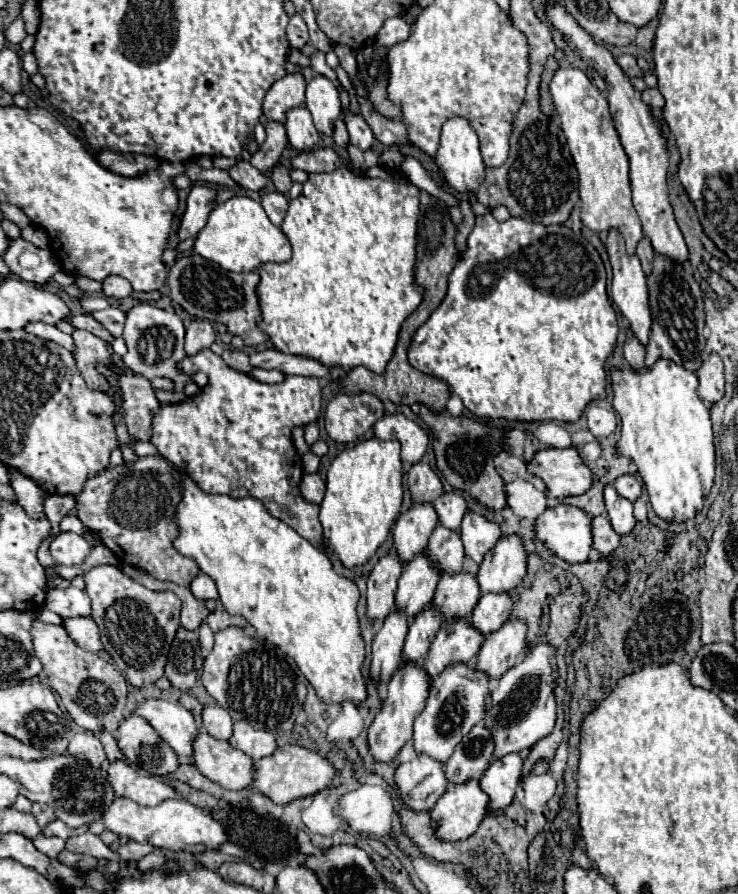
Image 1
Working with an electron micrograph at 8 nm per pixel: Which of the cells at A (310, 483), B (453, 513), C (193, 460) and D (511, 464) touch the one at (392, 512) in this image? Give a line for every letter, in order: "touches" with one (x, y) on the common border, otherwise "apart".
A: touches (325, 492)
B: apart
C: touches (321, 525)
D: apart

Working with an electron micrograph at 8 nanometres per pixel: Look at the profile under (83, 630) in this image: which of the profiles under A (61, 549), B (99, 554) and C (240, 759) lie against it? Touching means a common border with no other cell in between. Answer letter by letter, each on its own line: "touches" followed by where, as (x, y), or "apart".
A: apart
B: apart
C: apart

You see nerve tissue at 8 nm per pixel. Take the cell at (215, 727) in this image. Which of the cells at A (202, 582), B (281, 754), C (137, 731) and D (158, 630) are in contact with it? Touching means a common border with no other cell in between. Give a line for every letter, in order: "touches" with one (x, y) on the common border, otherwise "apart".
A: apart
B: apart
C: apart
D: apart

